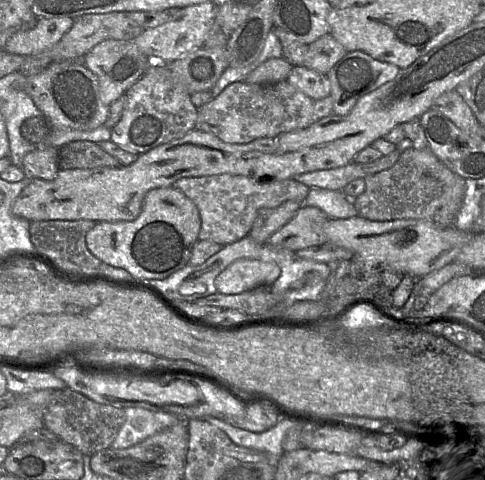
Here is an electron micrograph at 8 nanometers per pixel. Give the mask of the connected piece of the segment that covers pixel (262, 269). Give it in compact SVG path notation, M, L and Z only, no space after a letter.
M239 259L216 277L215 287L221 294L239 294L259 286L270 286L280 273L281 269L275 262Z

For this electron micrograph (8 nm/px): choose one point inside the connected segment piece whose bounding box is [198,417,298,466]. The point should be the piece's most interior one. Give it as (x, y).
(270, 442)

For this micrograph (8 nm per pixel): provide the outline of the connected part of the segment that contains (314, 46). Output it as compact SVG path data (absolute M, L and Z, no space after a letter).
M326 34L308 45L304 66L327 74L346 53L345 48L331 34Z

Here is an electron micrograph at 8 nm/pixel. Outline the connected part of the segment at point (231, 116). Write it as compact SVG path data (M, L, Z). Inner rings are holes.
M283 80L274 84L233 82L219 95L197 108L196 128L210 132L226 143L248 143L258 138L306 128L333 114L331 95L313 99Z

